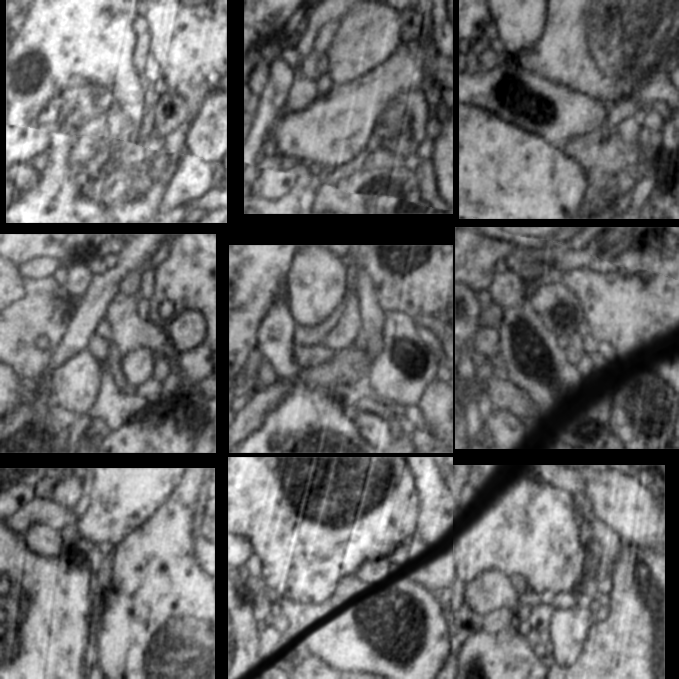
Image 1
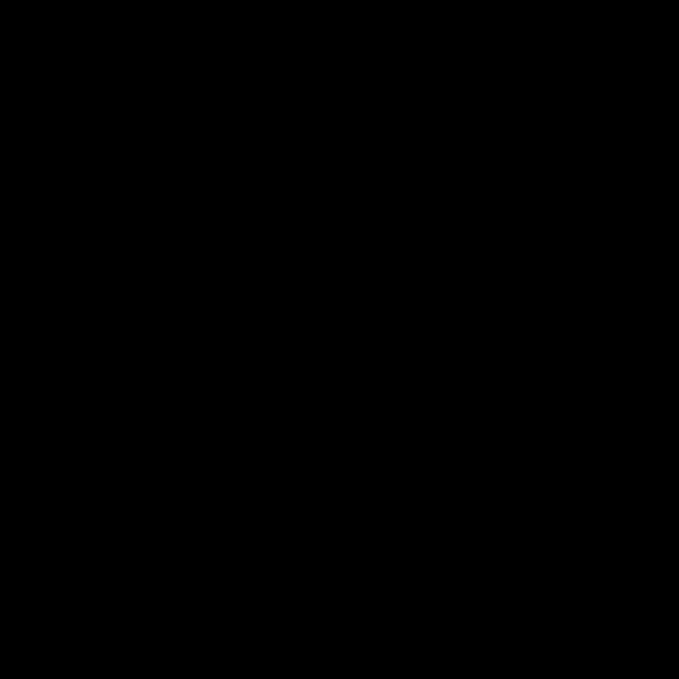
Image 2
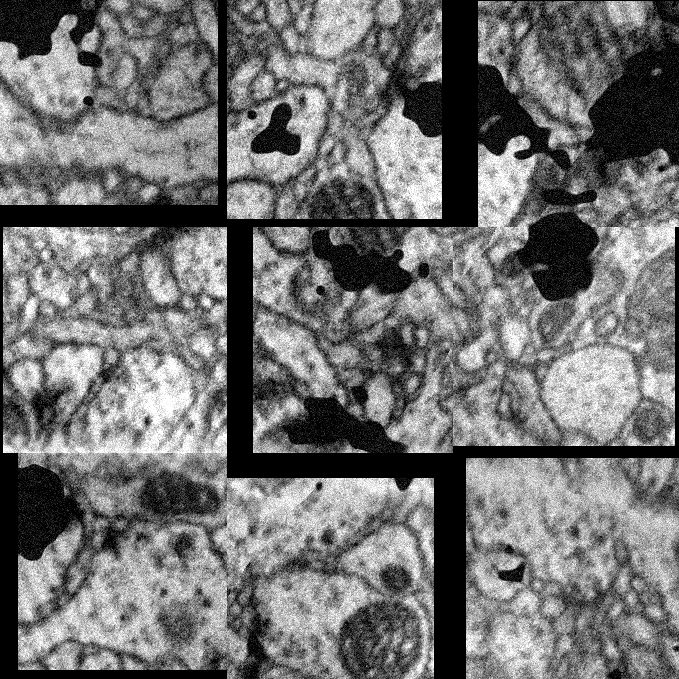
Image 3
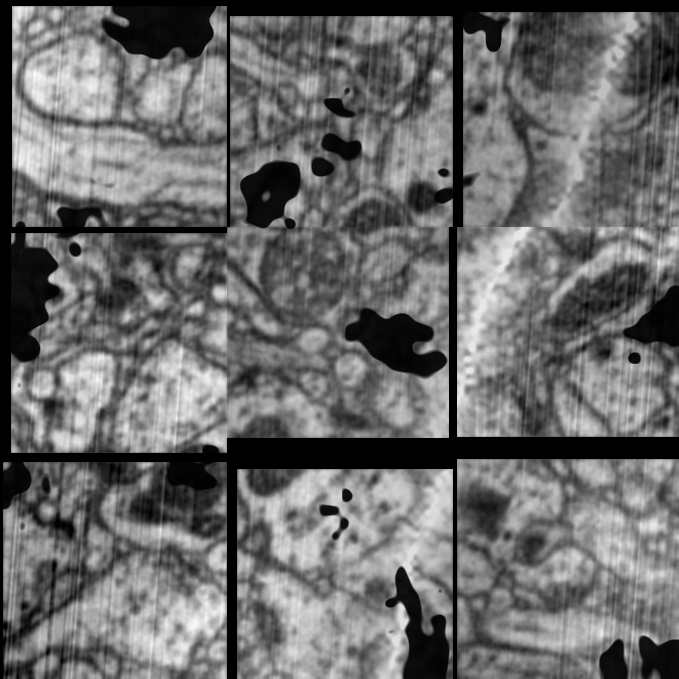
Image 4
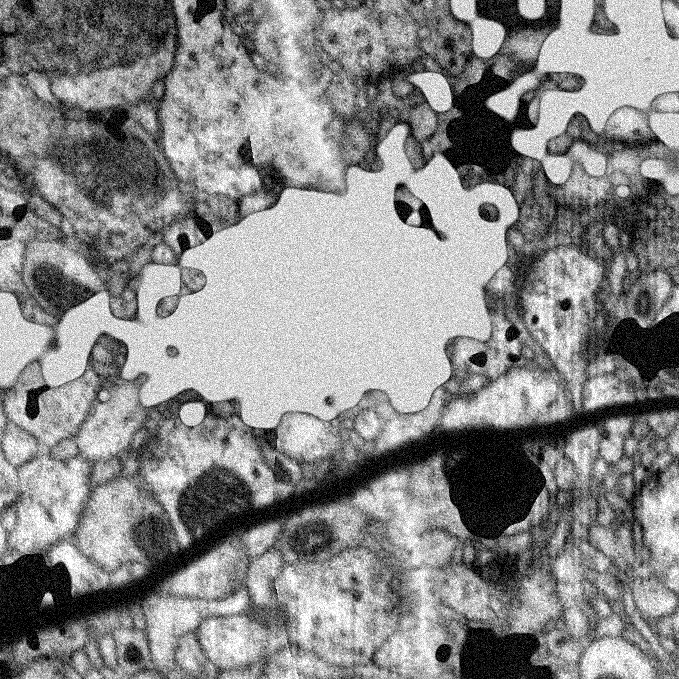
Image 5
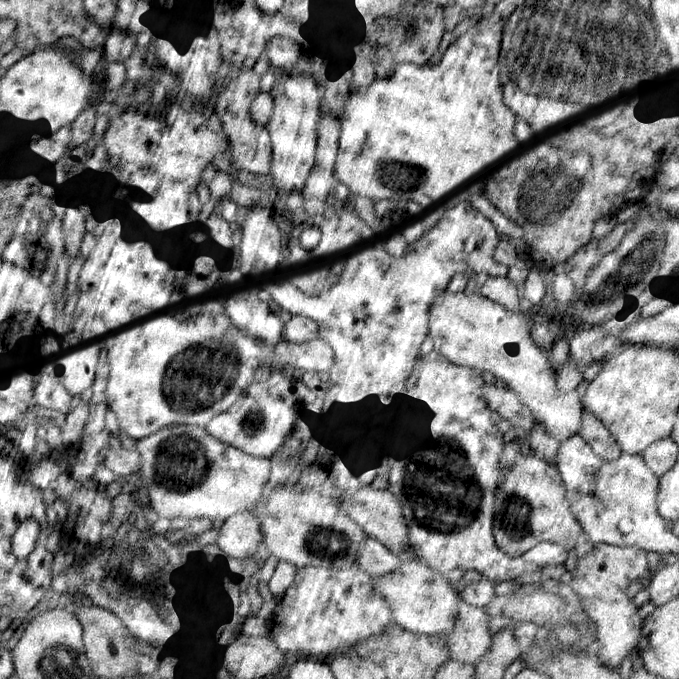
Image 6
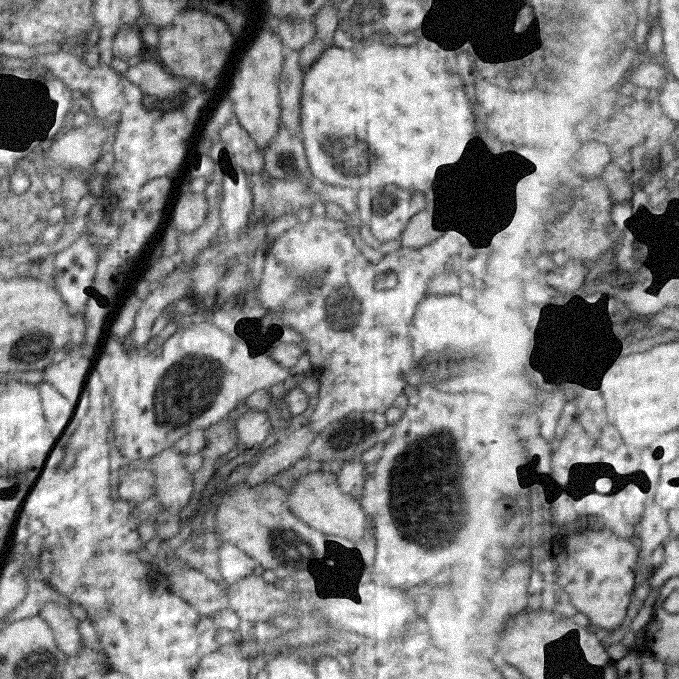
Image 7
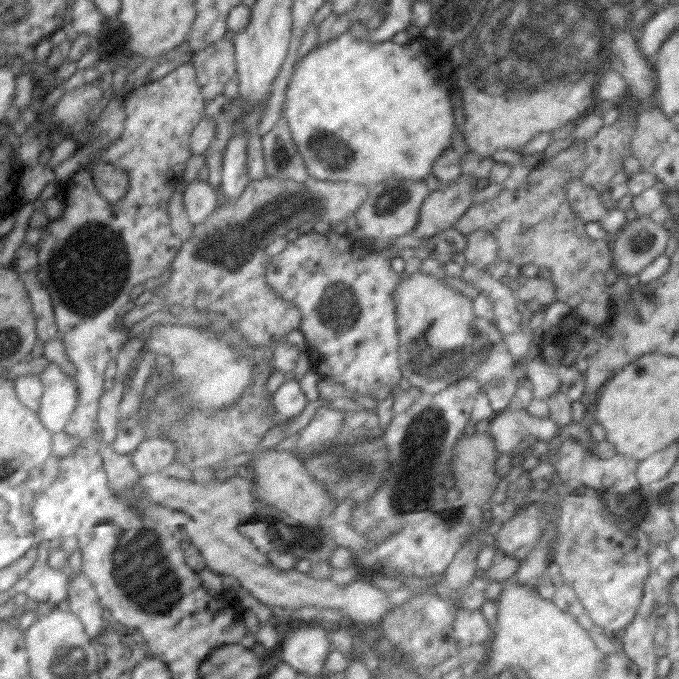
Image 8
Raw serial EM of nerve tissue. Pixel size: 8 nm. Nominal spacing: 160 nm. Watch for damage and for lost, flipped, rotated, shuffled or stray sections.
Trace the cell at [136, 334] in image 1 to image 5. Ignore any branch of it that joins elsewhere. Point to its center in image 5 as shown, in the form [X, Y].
[644, 299]

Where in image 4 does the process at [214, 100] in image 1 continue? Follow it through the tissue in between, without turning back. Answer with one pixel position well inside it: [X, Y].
[208, 101]

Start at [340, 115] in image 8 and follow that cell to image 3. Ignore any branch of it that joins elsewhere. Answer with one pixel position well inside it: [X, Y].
[436, 158]

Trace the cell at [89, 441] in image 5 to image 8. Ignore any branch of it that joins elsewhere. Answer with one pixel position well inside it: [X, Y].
[441, 340]

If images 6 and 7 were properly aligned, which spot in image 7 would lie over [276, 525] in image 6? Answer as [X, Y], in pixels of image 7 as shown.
[265, 540]

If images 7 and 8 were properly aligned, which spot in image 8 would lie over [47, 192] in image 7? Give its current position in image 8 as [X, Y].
[13, 176]

